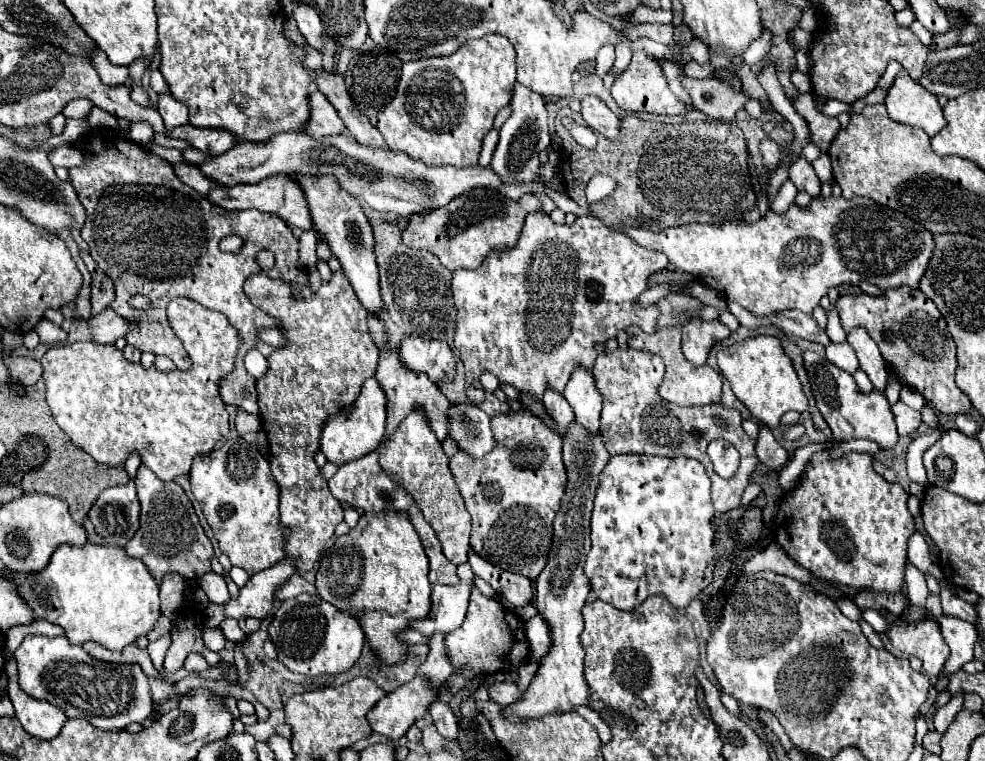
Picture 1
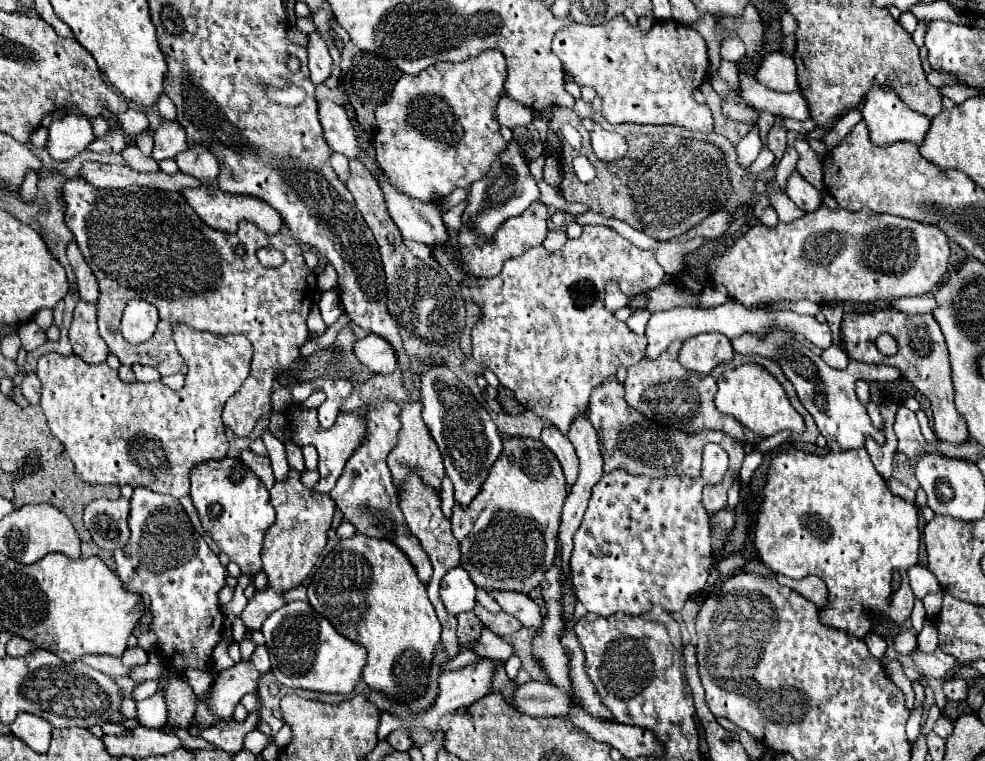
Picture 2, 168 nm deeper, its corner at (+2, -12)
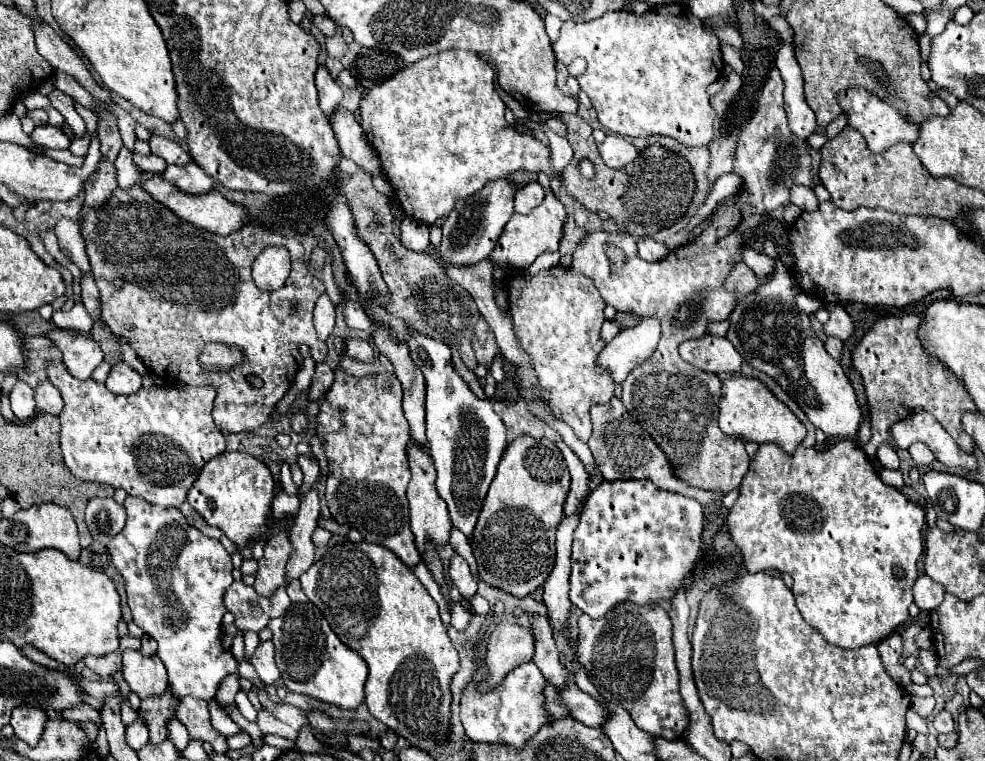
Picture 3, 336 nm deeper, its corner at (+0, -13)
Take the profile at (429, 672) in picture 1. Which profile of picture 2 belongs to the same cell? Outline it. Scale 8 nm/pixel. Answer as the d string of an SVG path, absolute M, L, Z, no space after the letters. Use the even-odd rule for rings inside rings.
M411 474L407 480L405 480L405 492L399 494L401 498L401 510L405 514L405 520L407 520L407 526L411 530L411 534L421 542L423 550L427 552L429 560L431 560L431 566L433 566L433 574L431 574L431 582L427 584L427 592L429 592L429 600L431 604L435 606L437 610L437 616L443 624L443 634L441 634L441 644L445 646L445 650L451 654L451 658L455 658L459 654L459 644L457 644L457 618L453 614L447 614L445 606L443 606L443 600L439 598L439 584L441 584L441 578L455 566L459 566L459 542L455 540L453 532L451 532L451 522L443 516L441 512L441 498L439 494L425 486L421 482L419 476Z

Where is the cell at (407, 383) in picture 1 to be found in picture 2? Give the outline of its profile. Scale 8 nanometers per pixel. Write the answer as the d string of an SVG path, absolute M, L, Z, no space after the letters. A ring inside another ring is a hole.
M411 402L411 404L403 404L401 406L401 422L403 422L403 428L399 430L399 440L397 440L397 446L395 450L389 454L389 470L393 474L393 482L395 486L399 488L399 492L403 492L403 480L409 476L409 474L419 474L419 478L423 478L423 482L427 486L431 486L433 490L441 492L441 480L445 476L445 470L443 470L443 458L421 418L421 404L419 402Z

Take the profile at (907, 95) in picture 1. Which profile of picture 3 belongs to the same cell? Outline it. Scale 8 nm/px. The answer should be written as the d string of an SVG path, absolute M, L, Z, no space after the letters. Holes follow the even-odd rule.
M853 87L849 91L841 91L839 95L839 103L843 107L843 113L849 117L849 127L861 131L861 135L867 141L867 147L873 153L881 153L887 147L899 143L899 141L909 141L915 143L919 137L919 123L911 123L907 119L907 115L903 115L903 111L899 111L897 107L881 101L879 97L875 97L871 91L861 89L861 87Z

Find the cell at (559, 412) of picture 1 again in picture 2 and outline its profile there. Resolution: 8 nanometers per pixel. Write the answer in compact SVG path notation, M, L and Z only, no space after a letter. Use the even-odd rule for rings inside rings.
M549 426L541 434L541 442L559 458L561 468L567 478L567 488L571 488L579 474L579 462L577 462L577 454L575 454L569 438L563 432L559 432L555 426Z

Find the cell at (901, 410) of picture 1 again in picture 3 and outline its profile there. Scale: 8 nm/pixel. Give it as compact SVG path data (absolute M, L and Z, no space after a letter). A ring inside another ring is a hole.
M921 441L913 443L913 445L909 447L909 453L911 453L915 465L919 465L919 467L927 467L929 463L935 461L935 455L931 453L931 449L929 449L925 443L921 443Z

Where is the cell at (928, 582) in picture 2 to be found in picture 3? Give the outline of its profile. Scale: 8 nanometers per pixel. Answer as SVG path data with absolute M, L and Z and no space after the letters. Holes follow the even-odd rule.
M921 575L915 585L913 585L913 597L919 609L923 611L933 611L939 607L941 599L943 599L945 591L941 589L939 583L935 583L933 579L929 579L927 575Z

